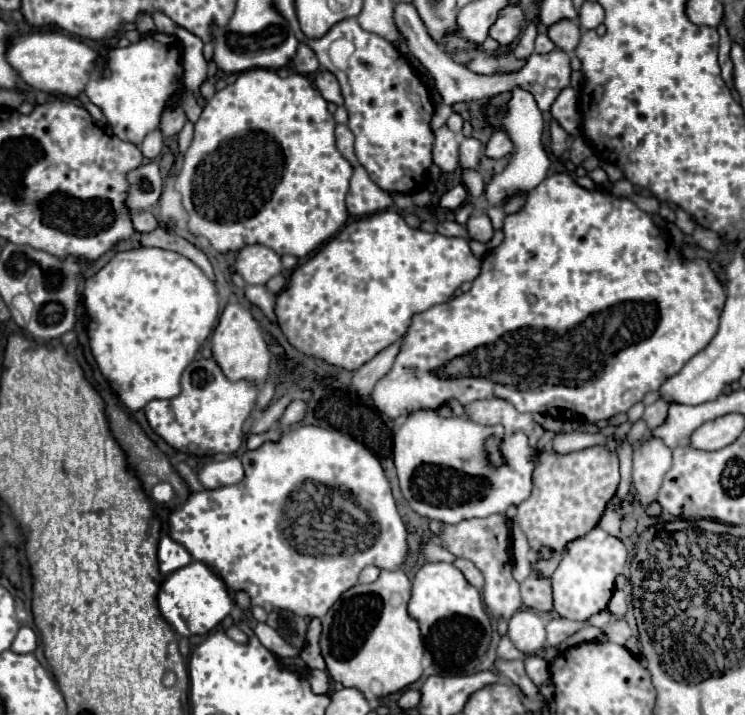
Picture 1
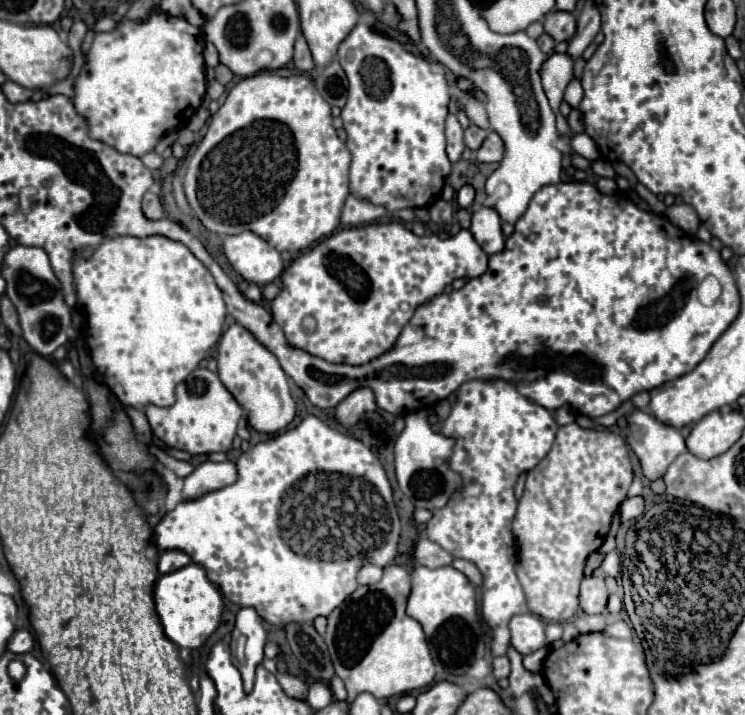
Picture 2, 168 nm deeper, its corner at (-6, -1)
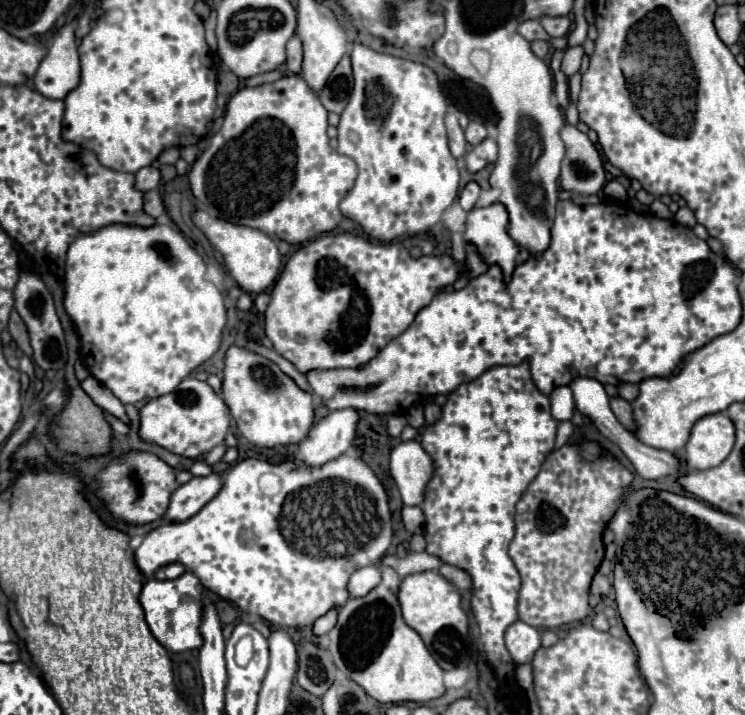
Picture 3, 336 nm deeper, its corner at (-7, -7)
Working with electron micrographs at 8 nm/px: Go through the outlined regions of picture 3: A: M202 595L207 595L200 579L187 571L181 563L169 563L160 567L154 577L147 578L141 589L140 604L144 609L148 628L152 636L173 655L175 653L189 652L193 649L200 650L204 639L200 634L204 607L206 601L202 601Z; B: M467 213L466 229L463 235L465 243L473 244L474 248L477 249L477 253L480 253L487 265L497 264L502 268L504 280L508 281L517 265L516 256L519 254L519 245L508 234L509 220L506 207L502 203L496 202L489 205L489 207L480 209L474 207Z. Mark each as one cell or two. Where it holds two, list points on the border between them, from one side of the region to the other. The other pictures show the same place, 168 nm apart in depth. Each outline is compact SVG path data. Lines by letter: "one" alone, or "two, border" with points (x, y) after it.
A: two, border (186, 571), (170, 579), (153, 577)
B: one

